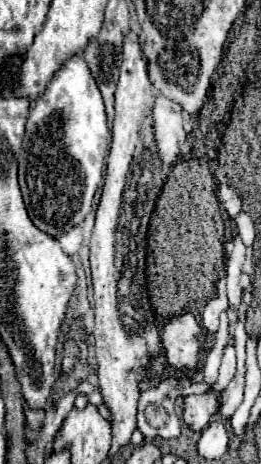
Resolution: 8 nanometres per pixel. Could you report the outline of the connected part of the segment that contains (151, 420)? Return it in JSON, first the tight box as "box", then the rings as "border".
{"box":[137,379,209,439],"border":[[[167,379],[157,387],[141,391],[141,407],[137,413],[137,429],[145,437],[173,439],[181,433],[181,421],[175,415],[175,399],[193,394],[203,394],[209,390],[205,382],[191,383],[191,387],[181,387],[177,379]]]}

